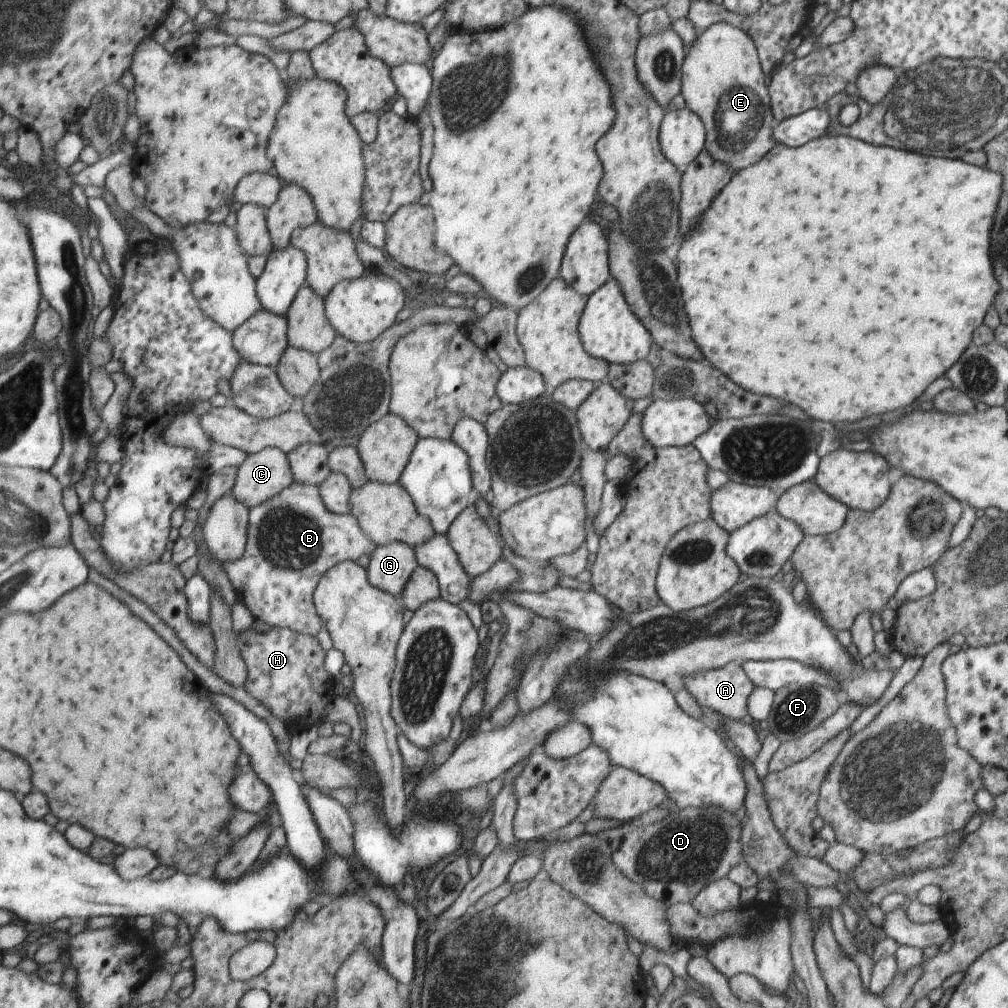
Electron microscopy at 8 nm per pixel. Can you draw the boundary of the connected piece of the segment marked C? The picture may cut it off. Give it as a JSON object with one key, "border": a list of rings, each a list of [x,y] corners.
{"border":[[[267,447],[242,462],[231,493],[251,508],[281,494],[293,482],[295,474],[288,454]]]}

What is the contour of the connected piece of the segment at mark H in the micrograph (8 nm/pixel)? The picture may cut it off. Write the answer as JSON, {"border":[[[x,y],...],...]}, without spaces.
{"border":[[[255,619],[250,629],[243,631],[238,636],[237,646],[241,650],[243,660],[248,668],[248,676],[245,690],[247,694],[257,699],[290,730],[304,730],[310,726],[321,724],[321,718],[325,721],[327,706],[337,696],[333,689],[333,678],[327,670],[325,661],[325,647],[321,641],[310,634],[303,634],[287,627],[271,627],[268,631],[257,632]]]}

